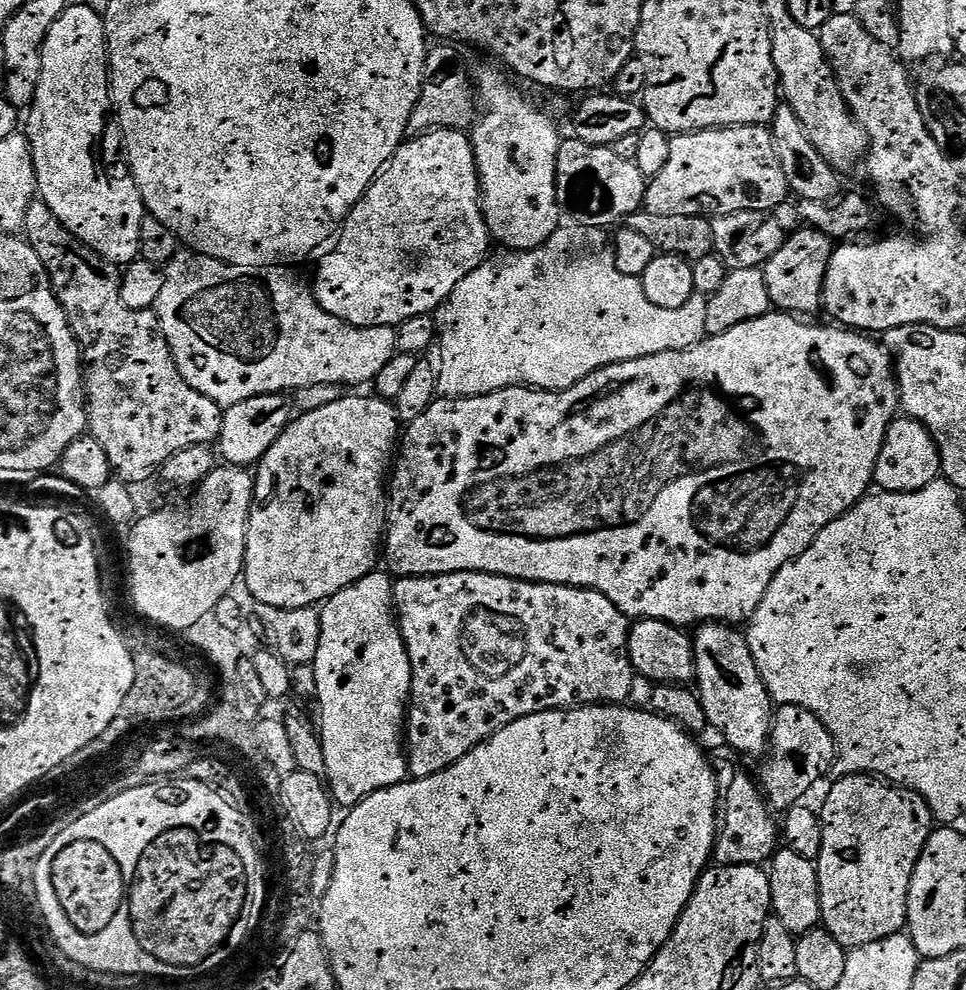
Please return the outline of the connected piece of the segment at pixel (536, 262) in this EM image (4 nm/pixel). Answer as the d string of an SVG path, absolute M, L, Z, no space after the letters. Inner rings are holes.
M561 223L556 233L552 235L542 246L538 246L529 252L514 252L511 250L500 250L500 253L489 255L488 259L482 261L478 270L474 270L448 295L442 305L444 320L438 324L438 349L444 361L438 367L438 388L445 397L459 398L461 396L485 396L491 392L501 392L504 388L527 386L535 390L555 390L564 392L572 388L578 382L582 382L591 372L597 372L611 364L621 364L627 360L637 360L643 356L653 356L659 352L680 352L684 348L693 348L706 336L706 306L708 296L693 294L686 306L678 306L678 310L662 310L646 298L646 290L642 290L640 277L622 274L616 265L616 254L612 251L609 233L604 233L603 227L595 223L568 224Z

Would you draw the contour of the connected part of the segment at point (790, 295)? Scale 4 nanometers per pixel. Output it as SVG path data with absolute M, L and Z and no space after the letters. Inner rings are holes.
M802 226L785 239L784 245L762 266L766 290L772 299L772 308L789 314L812 318L822 308L826 270L834 251L834 241L822 230Z

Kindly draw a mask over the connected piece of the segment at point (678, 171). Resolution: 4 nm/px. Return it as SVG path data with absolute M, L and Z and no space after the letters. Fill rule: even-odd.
M735 123L681 132L684 132L681 136L673 135L670 139L670 158L666 158L666 166L662 166L659 174L647 181L644 204L652 207L653 213L674 214L679 210L696 209L704 214L731 214L750 212L752 204L765 204L769 210L774 210L789 199L788 178L784 175L784 167L780 165L776 141L763 123Z

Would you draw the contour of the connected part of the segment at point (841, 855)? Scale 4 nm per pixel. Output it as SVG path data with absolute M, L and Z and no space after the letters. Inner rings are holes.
M841 776L835 781L837 784L828 792L824 805L819 805L818 815L822 826L822 850L820 857L815 860L816 877L820 883L820 919L822 927L834 938L845 950L861 948L870 942L878 942L887 936L895 936L905 927L908 918L908 891L910 890L910 878L914 874L914 866L922 854L928 839L934 831L932 811L926 801L917 793L911 792L909 788L897 786L891 782L885 782L875 776Z

